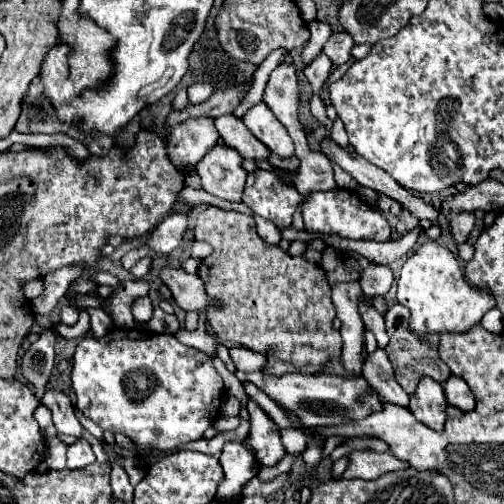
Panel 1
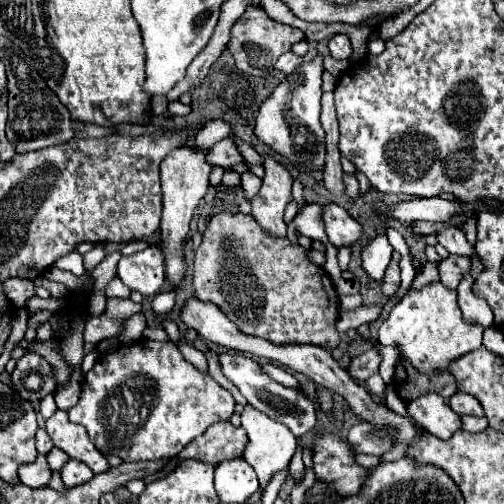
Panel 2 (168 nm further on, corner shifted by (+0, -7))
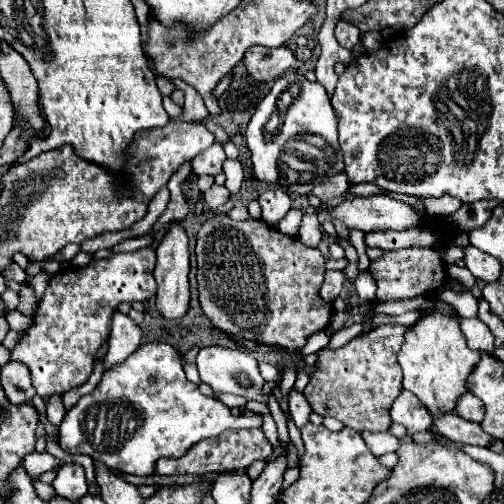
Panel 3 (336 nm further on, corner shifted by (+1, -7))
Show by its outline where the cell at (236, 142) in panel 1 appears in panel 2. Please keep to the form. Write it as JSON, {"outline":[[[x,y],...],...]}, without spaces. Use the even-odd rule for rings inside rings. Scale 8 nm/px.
{"outline":[[[228,136],[224,140],[220,140],[218,144],[214,144],[210,148],[210,156],[208,156],[210,164],[214,166],[222,166],[222,168],[230,168],[238,162],[244,162],[238,146],[236,146],[236,136]]]}

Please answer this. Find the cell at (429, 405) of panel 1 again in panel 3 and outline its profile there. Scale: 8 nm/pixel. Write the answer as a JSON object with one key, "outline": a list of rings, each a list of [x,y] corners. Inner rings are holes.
{"outline":[[[457,414],[441,416],[441,420],[433,420],[433,426],[437,428],[439,434],[443,434],[447,440],[457,444],[473,444],[473,446],[489,448],[495,442],[493,436],[483,432],[481,424],[461,420]]]}

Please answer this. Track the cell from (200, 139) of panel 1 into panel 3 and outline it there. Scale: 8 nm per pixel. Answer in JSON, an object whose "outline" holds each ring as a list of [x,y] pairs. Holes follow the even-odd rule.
{"outline":[[[173,224],[171,230],[165,234],[165,238],[157,246],[157,266],[155,266],[155,280],[157,280],[157,300],[155,306],[159,314],[167,320],[183,318],[189,310],[189,248],[187,248],[187,234],[181,226]]]}

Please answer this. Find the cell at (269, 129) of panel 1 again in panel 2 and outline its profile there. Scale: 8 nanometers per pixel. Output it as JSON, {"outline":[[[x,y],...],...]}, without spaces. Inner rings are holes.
{"outline":[[[272,156],[264,158],[266,176],[262,180],[260,192],[252,200],[252,216],[272,238],[286,238],[286,224],[282,220],[284,208],[292,194],[292,176],[288,168],[276,162]]]}

